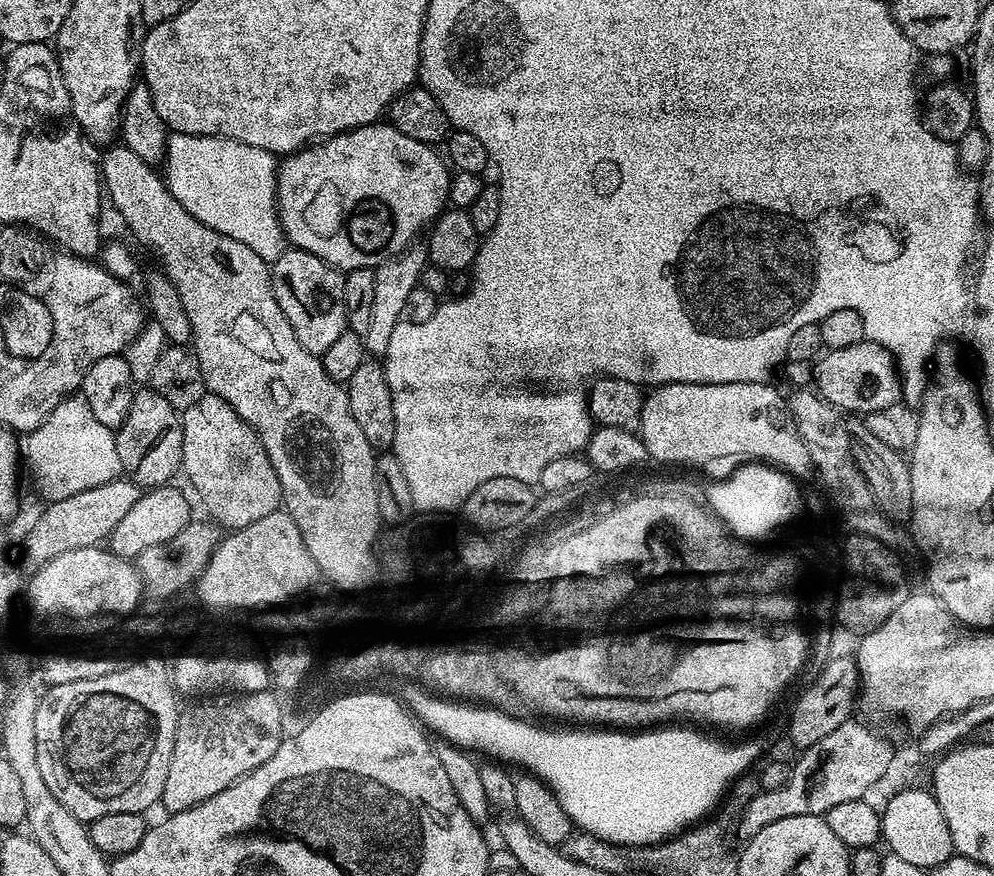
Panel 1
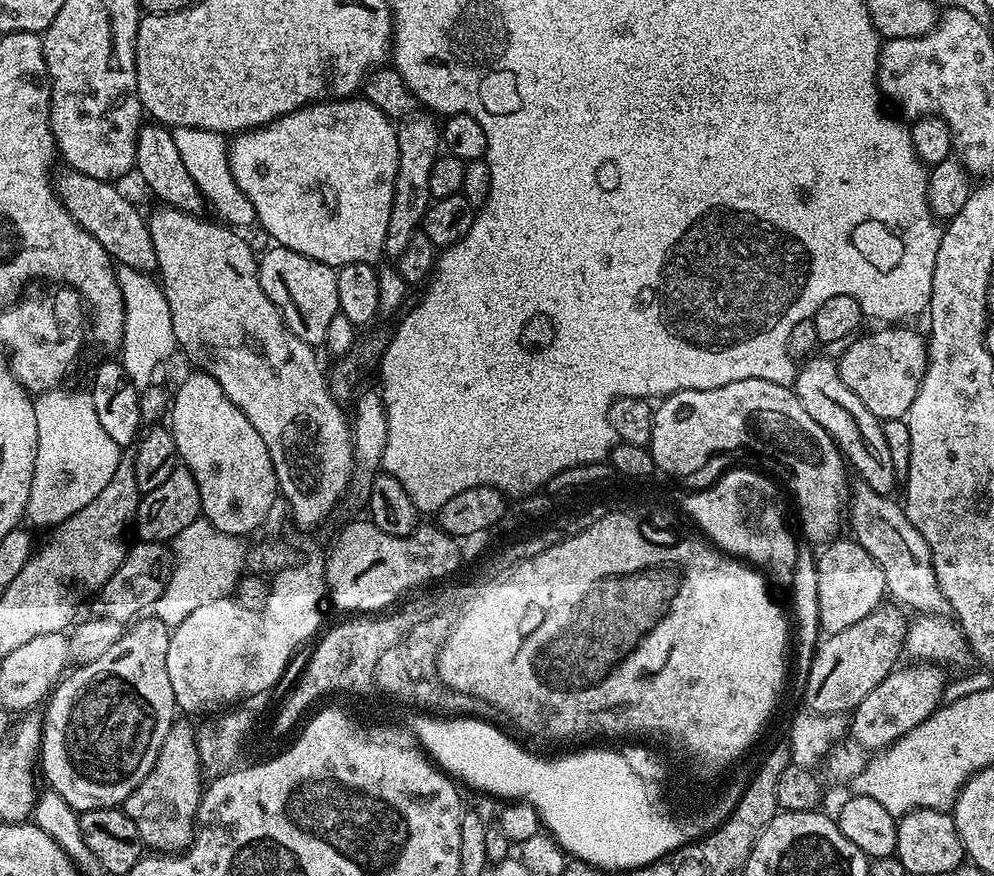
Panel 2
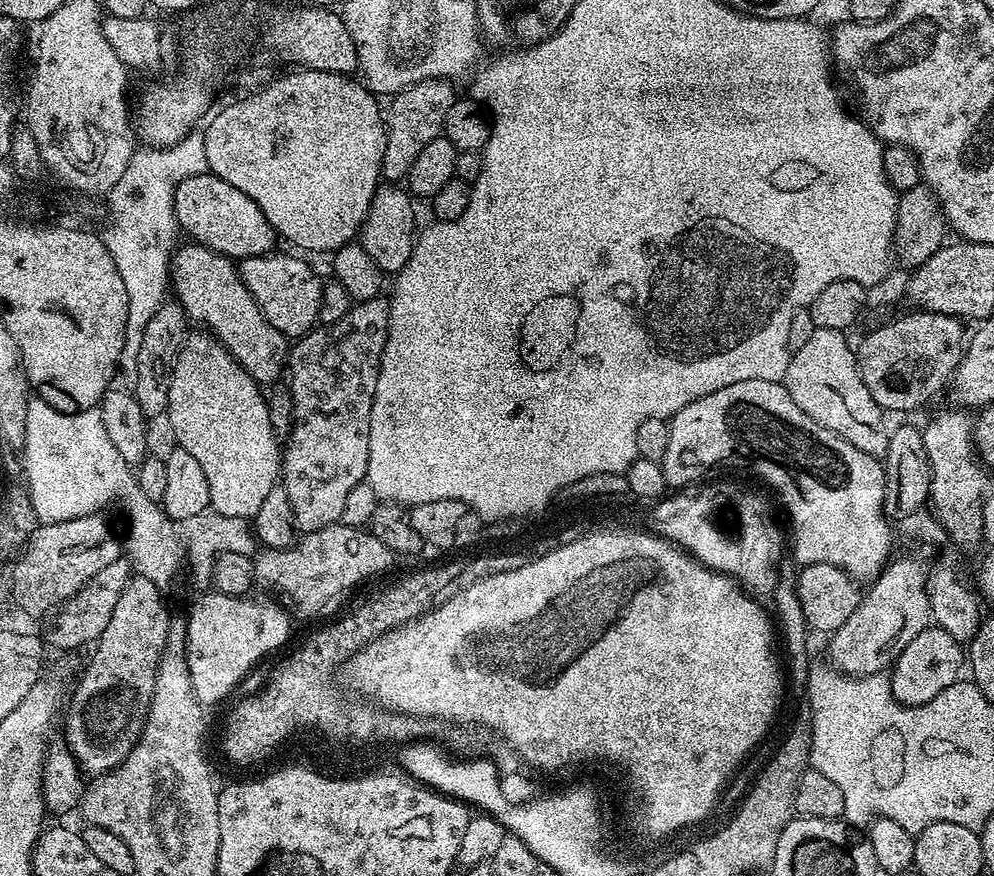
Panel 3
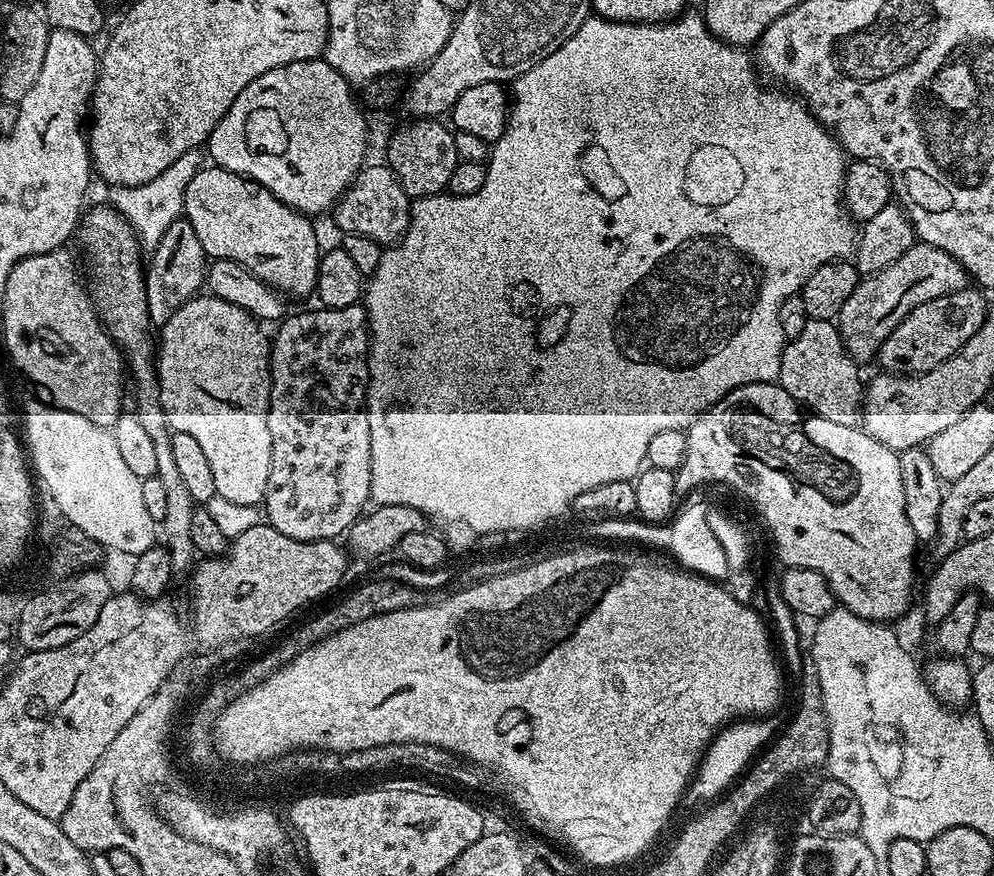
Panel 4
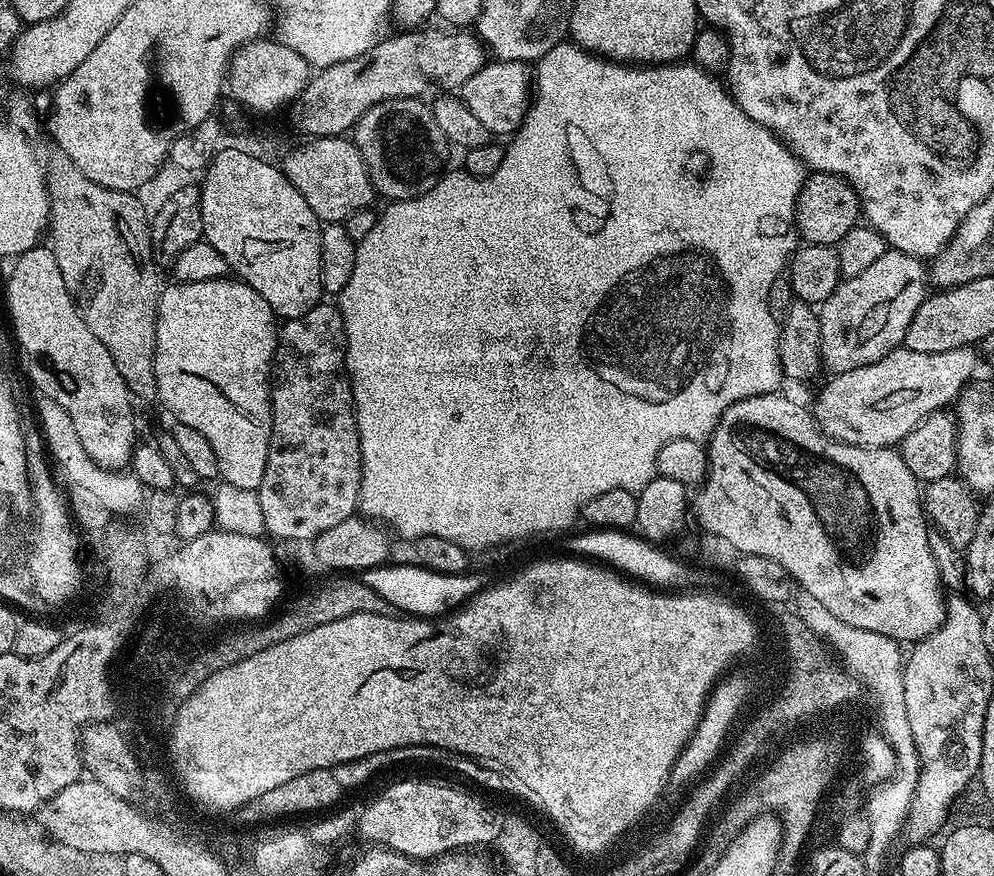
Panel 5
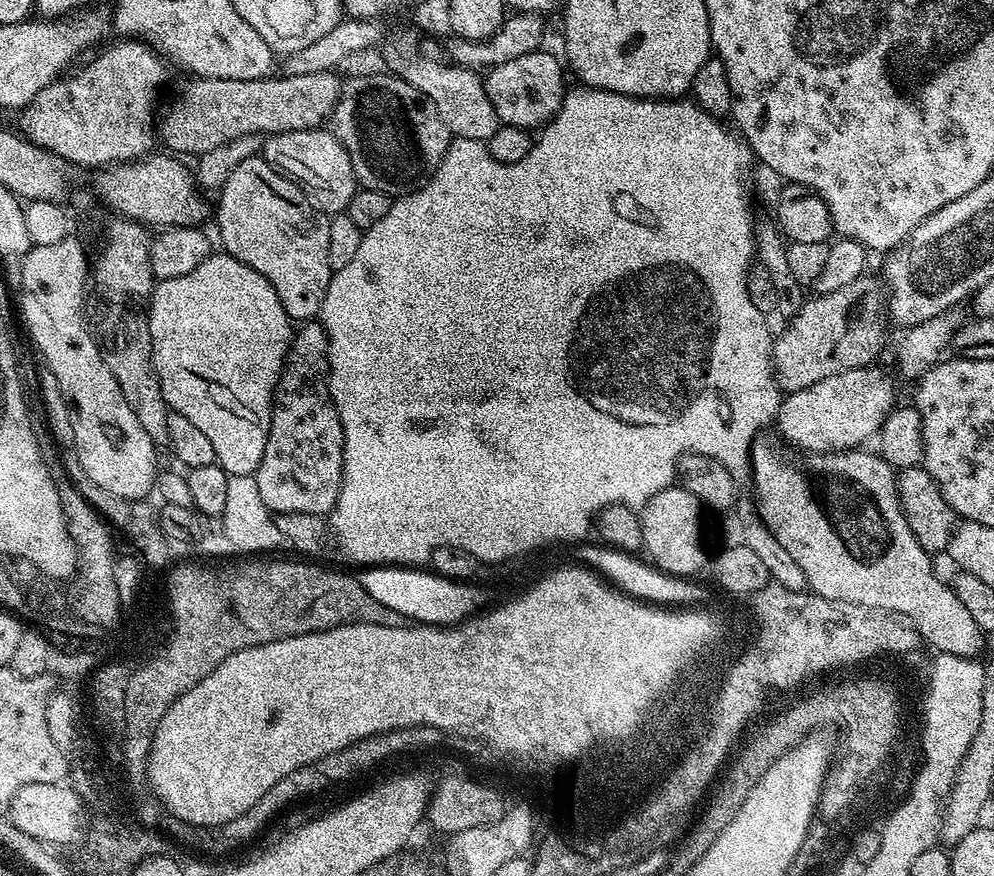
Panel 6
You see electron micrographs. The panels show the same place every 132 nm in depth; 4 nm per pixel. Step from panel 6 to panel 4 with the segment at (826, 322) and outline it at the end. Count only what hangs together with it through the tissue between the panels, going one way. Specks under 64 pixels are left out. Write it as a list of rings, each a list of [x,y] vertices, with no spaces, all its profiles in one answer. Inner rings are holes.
[[[913,244],[898,262],[886,266],[873,276],[866,276],[857,284],[850,298],[842,306],[838,317],[840,341],[846,346],[852,359],[865,362],[877,355],[886,342],[886,338],[922,302],[930,302],[934,298],[942,298],[951,292],[957,292],[969,283],[970,277],[963,266],[946,250],[938,250],[938,246]]]

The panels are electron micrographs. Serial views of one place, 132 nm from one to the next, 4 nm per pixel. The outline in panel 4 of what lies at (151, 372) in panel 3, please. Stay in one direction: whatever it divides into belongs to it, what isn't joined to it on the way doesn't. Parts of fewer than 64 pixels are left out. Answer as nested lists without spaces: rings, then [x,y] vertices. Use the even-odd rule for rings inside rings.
[[[186,219],[174,220],[162,234],[162,242],[151,249],[152,261],[147,261],[144,289],[146,290],[146,310],[153,325],[162,326],[187,300],[191,300],[205,287],[206,257],[194,226]]]

